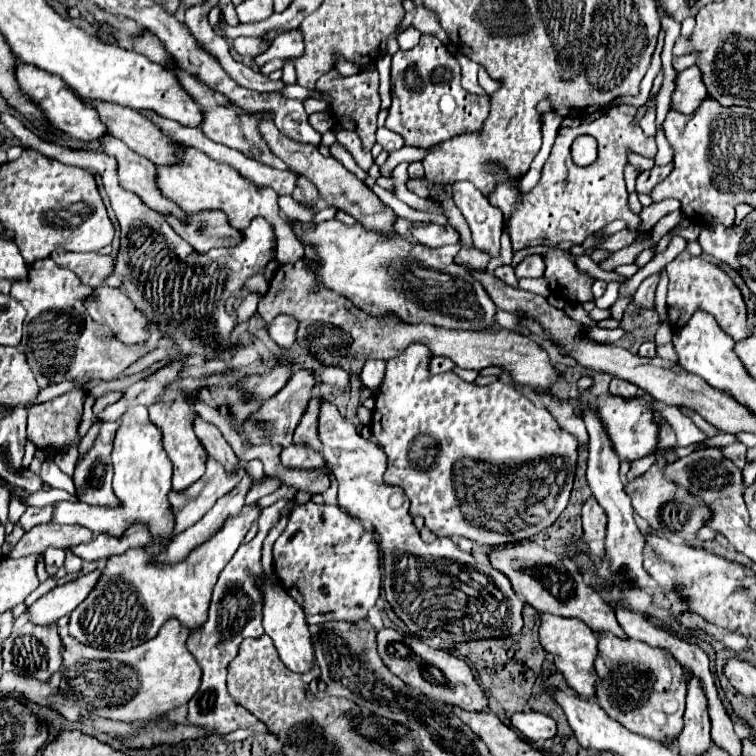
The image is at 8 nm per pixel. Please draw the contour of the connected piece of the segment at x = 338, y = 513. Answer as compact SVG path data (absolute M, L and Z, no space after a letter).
M306 502L292 510L286 530L274 544L274 574L282 582L286 592L302 606L308 624L322 624L328 620L358 622L366 618L366 612L376 604L380 596L380 548L374 538L374 532L364 528L360 520L352 518L340 506Z

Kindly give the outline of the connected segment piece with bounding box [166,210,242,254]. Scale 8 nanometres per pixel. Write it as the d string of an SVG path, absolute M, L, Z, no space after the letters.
M210 210L210 212L190 214L188 224L182 224L174 216L168 216L166 220L200 254L204 254L212 248L236 246L242 240L242 234L228 224L224 212Z

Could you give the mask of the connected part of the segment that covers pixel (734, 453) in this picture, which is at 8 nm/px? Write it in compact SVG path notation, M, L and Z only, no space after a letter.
M734 442L726 448L722 448L722 456L730 458L738 468L744 468L744 464L746 464L746 446L740 444L740 442Z

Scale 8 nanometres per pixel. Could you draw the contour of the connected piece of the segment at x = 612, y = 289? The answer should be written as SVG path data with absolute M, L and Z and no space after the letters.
M610 282L608 284L608 288L606 288L606 292L604 292L604 296L600 296L594 304L598 306L598 308L610 308L614 302L616 302L616 298L618 298L618 282Z

